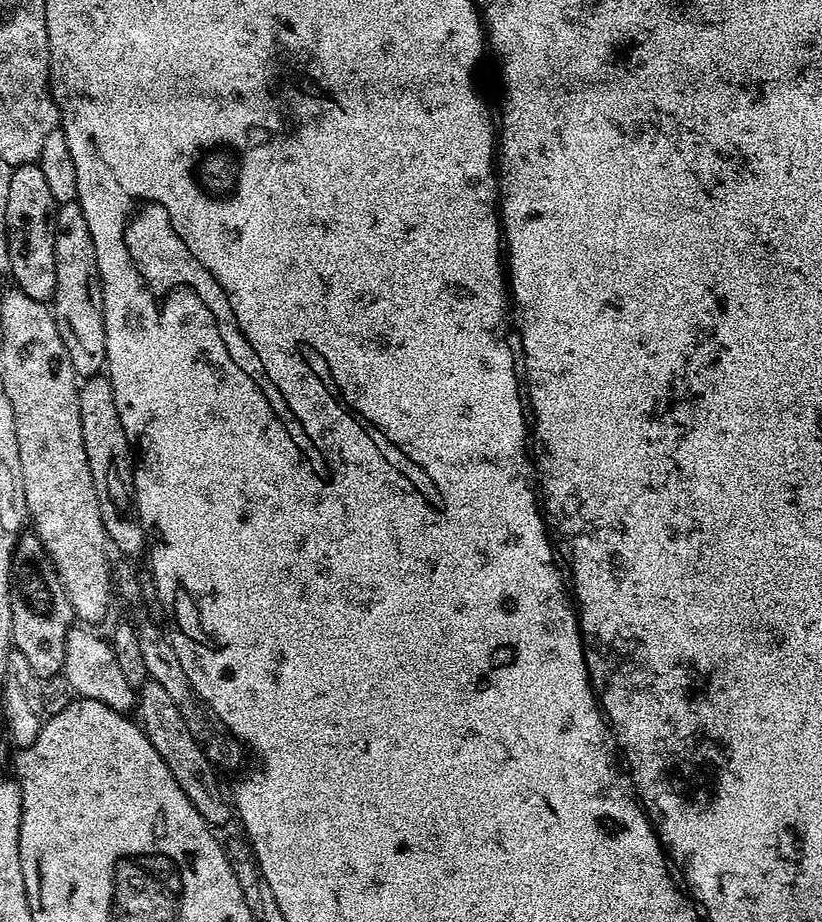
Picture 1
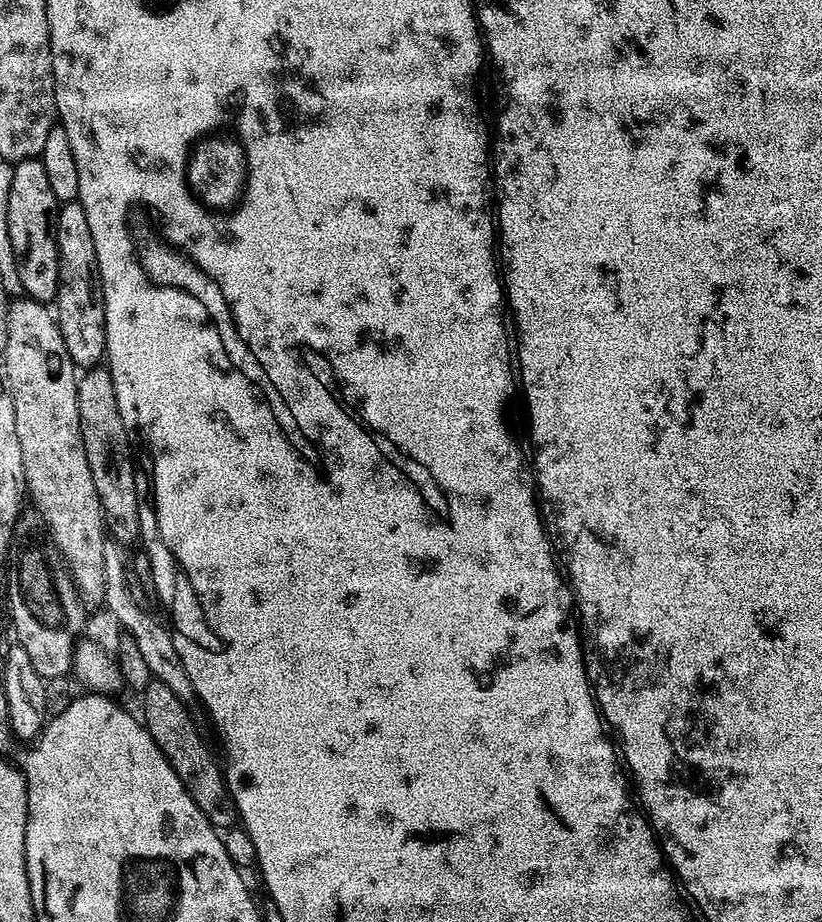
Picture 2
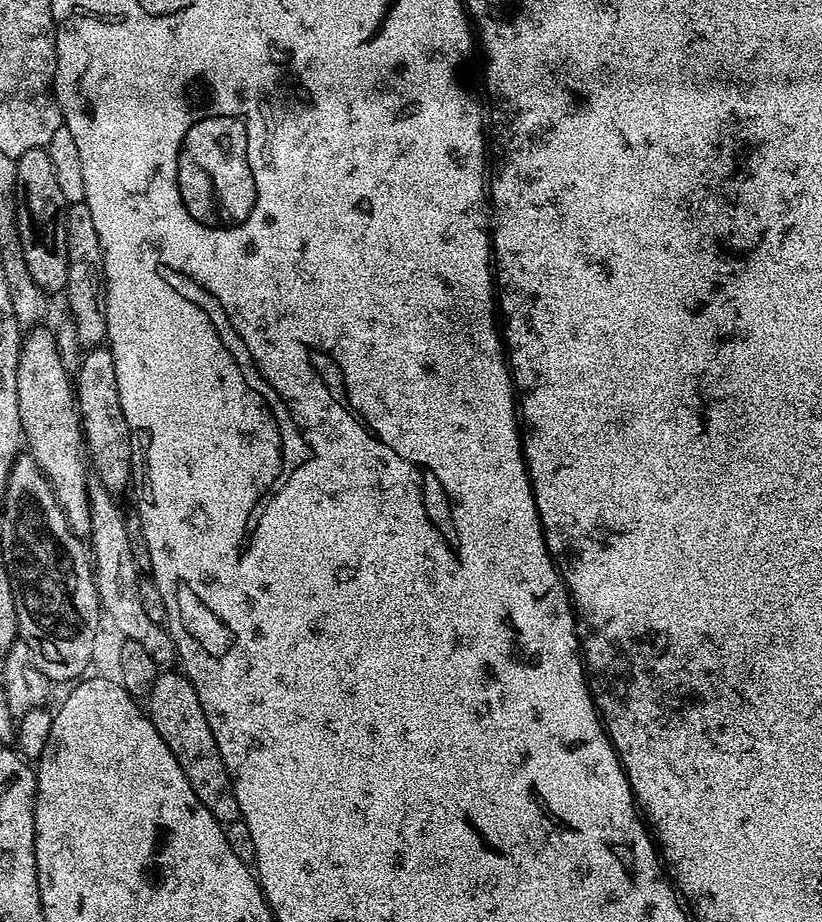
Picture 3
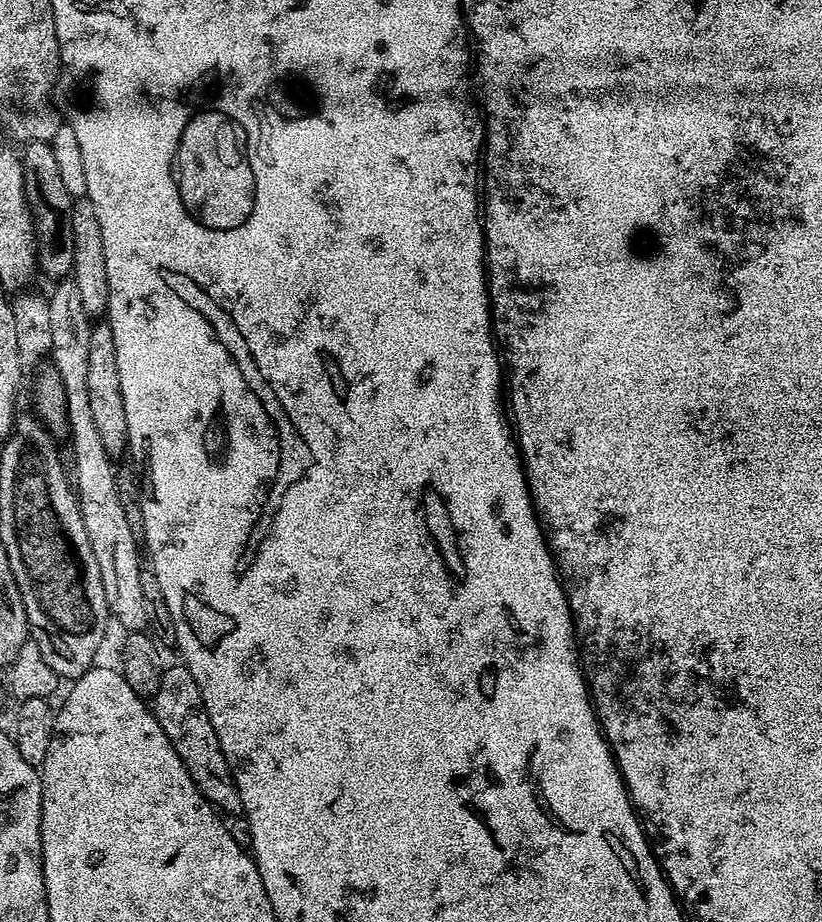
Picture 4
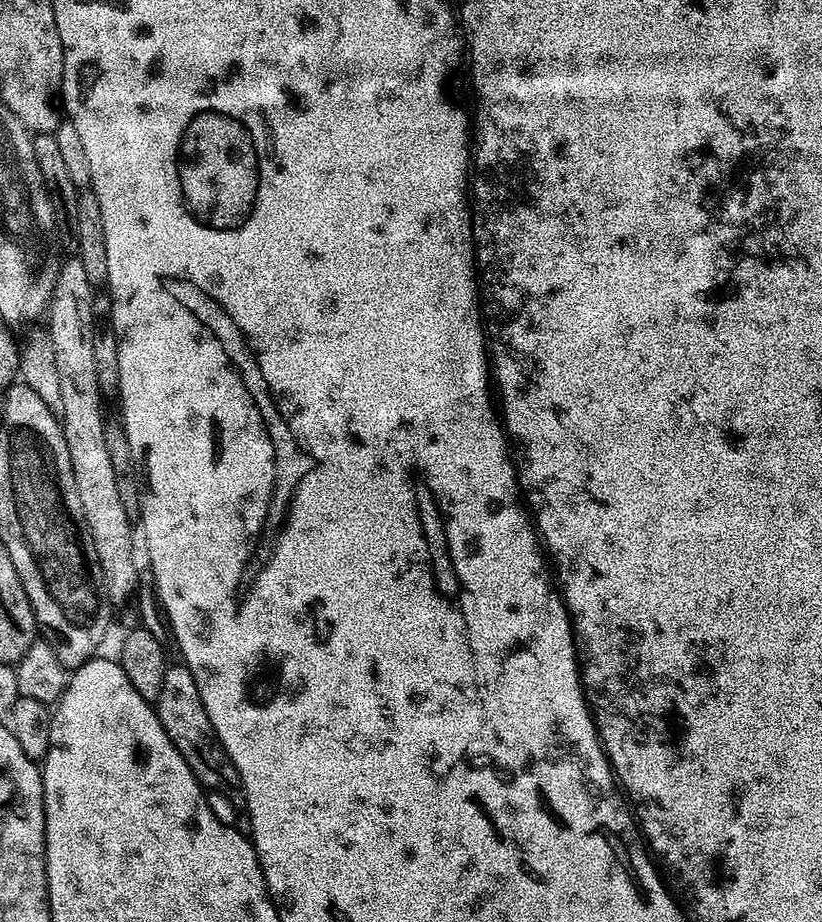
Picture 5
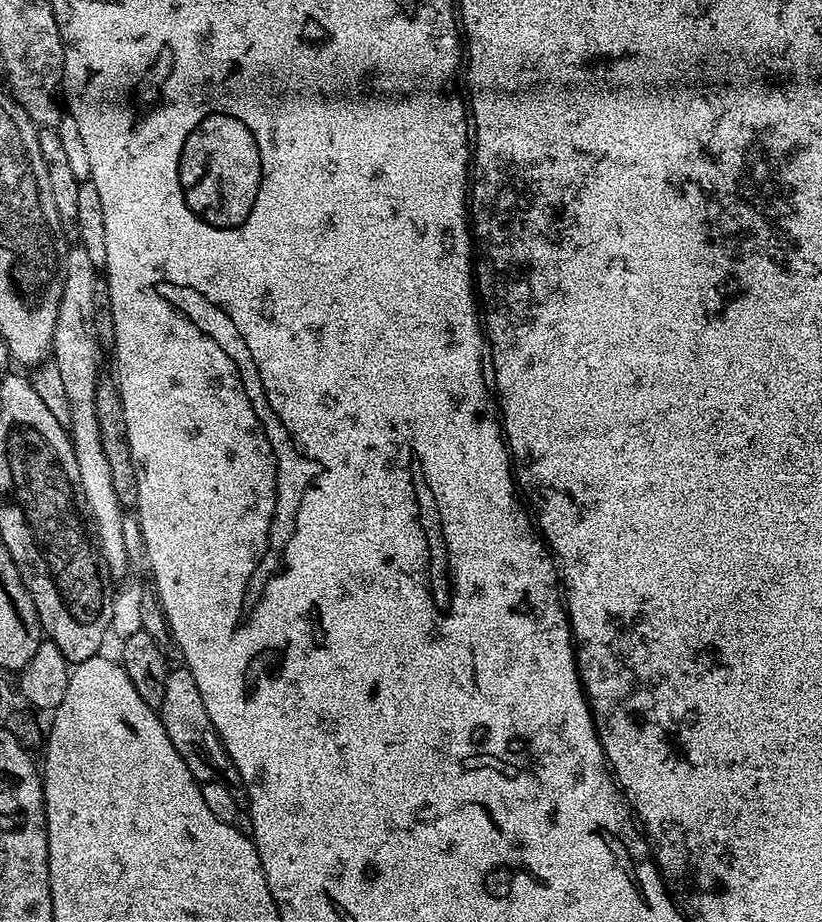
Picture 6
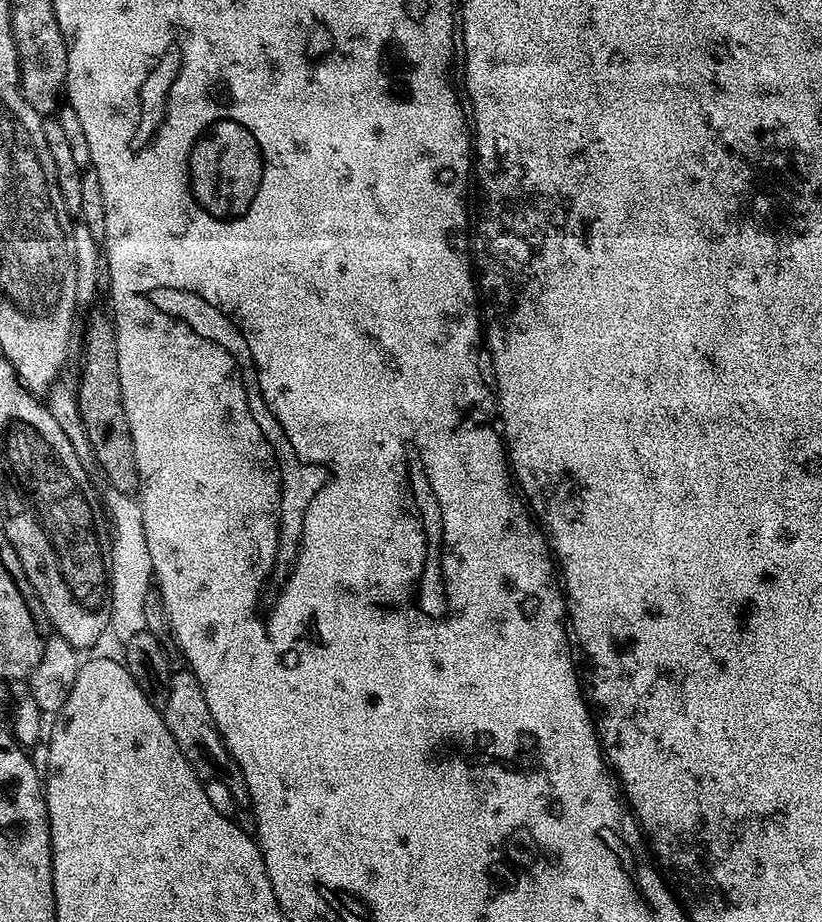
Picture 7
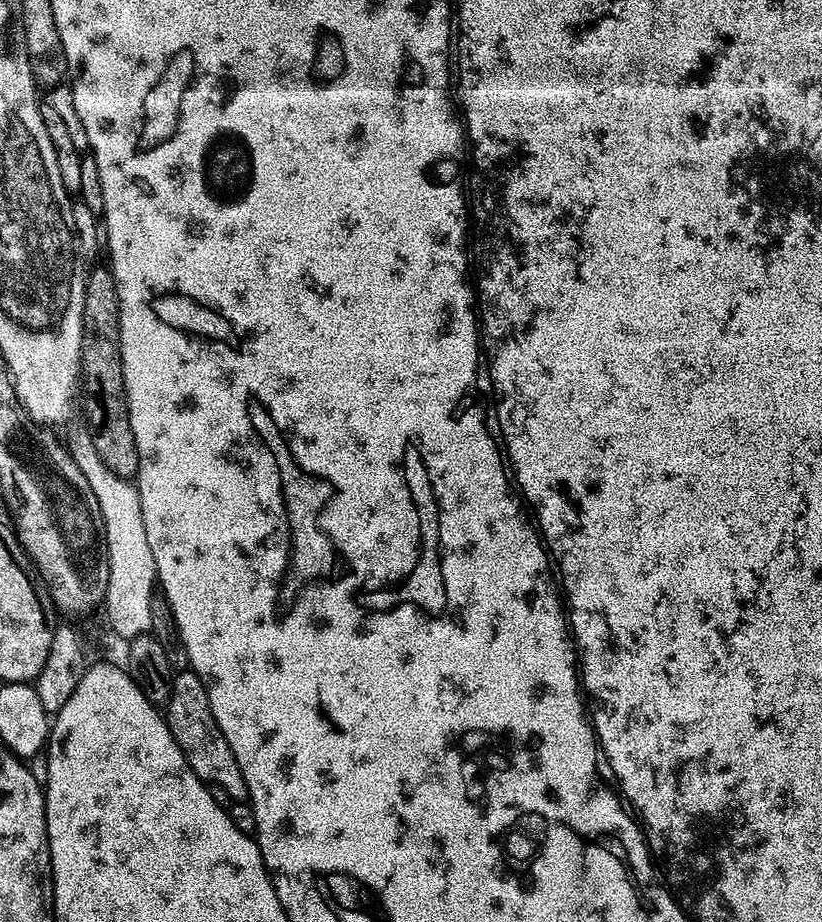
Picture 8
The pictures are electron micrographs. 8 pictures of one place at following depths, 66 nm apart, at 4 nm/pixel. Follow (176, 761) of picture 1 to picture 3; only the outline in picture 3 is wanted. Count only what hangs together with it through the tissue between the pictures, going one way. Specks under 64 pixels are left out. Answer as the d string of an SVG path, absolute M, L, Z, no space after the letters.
M164 670L157 675L150 694L146 697L146 711L152 719L154 730L162 734L162 742L170 746L170 754L178 758L178 766L182 766L182 774L186 774L186 782L190 782L190 790L198 794L198 802L214 814L214 818L222 826L241 823L242 817L238 798L232 789L232 779L222 762L222 754L218 750L218 742L214 742L214 734L210 730L210 722L206 722L206 714L202 714L202 702L198 702L198 694L187 676L179 671Z

